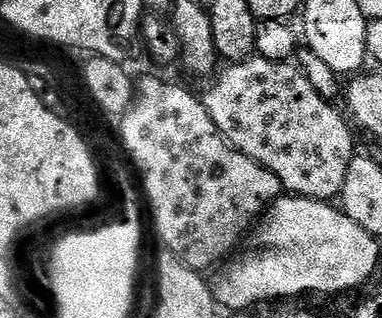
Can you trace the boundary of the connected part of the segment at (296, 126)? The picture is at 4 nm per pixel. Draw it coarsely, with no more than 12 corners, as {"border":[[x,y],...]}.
{"border":[[254,56],[203,93],[221,135],[282,191],[336,199],[346,115],[300,65]]}

